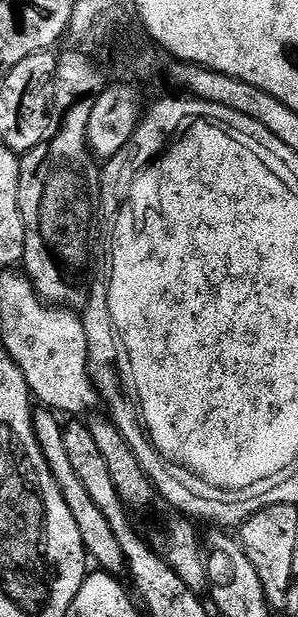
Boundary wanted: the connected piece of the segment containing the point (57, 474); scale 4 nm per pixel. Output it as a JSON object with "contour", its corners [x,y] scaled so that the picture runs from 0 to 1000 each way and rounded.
{"contour":[[[151,660],[114,665],[114,697],[121,718],[134,718],[134,731],[148,731],[148,744],[201,789],[201,802],[215,802],[215,815],[228,815],[228,828],[242,828],[242,841],[255,841],[255,854],[268,854],[268,874],[282,880],[292,898],[332,909],[339,921],[372,932],[396,932],[423,921],[423,908],[403,893],[403,880],[389,880],[389,867],[376,867],[376,854],[362,854],[362,841],[336,830],[336,822],[309,815],[282,783],[268,783],[255,762],[242,759],[242,742],[215,724],[215,689],[198,671]]]}

